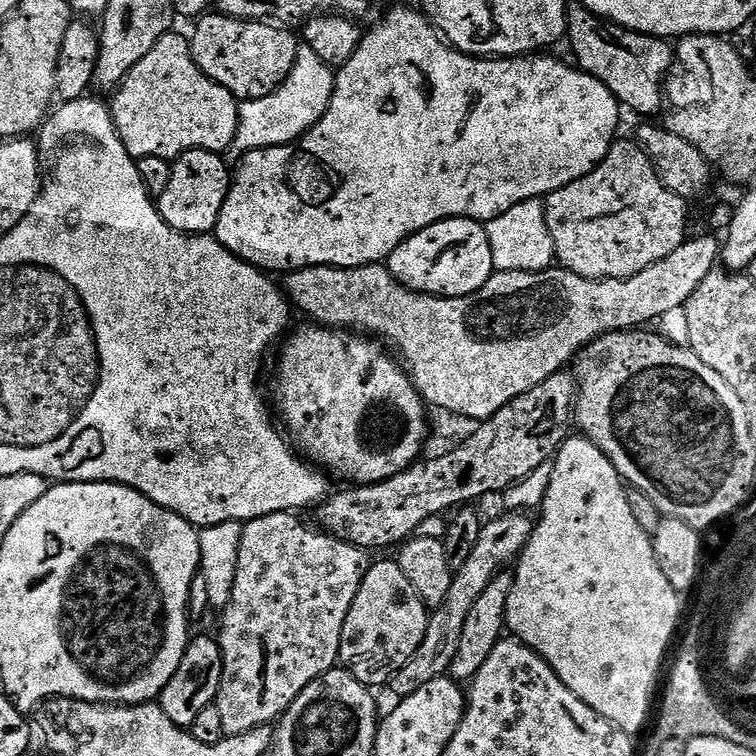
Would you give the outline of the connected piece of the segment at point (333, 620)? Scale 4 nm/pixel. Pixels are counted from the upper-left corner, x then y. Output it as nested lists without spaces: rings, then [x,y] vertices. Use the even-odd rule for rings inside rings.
[[[292,512],[266,514],[244,524],[238,554],[238,574],[218,639],[224,659],[224,681],[215,707],[222,710],[225,736],[244,736],[255,728],[272,726],[289,706],[320,676],[337,667],[342,626],[354,606],[354,598],[370,567],[369,553],[348,541],[327,534],[319,527],[307,528]]]

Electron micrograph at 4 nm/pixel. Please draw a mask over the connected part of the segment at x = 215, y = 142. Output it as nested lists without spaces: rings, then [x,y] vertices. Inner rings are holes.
[[[173,30],[163,36],[158,42],[158,46],[154,46],[154,50],[150,50],[150,54],[146,54],[146,58],[142,58],[142,62],[138,62],[138,66],[134,66],[134,70],[130,70],[128,77],[120,83],[120,87],[114,93],[114,99],[111,101],[110,107],[112,110],[112,119],[116,122],[116,129],[120,131],[122,142],[126,146],[126,150],[131,156],[143,158],[146,156],[157,156],[163,160],[172,162],[176,157],[182,155],[184,152],[189,152],[195,148],[205,148],[211,152],[218,152],[221,154],[227,153],[227,148],[230,149],[236,143],[236,134],[240,130],[240,104],[238,103],[232,91],[226,86],[222,86],[218,82],[214,82],[201,70],[196,64],[196,60],[192,56],[192,45],[187,35],[179,36],[179,31]]]

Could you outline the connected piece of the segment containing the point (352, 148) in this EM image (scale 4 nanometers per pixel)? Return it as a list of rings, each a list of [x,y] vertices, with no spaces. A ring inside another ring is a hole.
[[[392,8],[373,32],[365,31],[354,58],[350,58],[350,62],[346,62],[336,72],[336,89],[326,114],[299,143],[243,153],[244,161],[241,162],[240,169],[235,169],[232,191],[228,194],[228,201],[224,203],[214,233],[215,239],[225,244],[234,255],[272,274],[287,274],[298,268],[314,266],[361,268],[371,264],[384,264],[390,253],[416,232],[426,230],[443,220],[493,220],[498,218],[498,214],[506,214],[510,206],[518,206],[518,202],[547,198],[554,190],[562,190],[570,186],[570,182],[578,182],[606,159],[618,136],[616,131],[620,128],[622,105],[602,81],[579,66],[571,68],[570,65],[548,56],[552,54],[499,58],[467,56],[444,39],[435,23],[423,11],[413,8]],[[332,168],[340,168],[340,176]]]

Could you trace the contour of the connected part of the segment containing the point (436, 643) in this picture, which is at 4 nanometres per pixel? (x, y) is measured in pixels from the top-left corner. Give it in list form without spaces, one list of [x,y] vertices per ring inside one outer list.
[[[508,512],[503,515],[489,524],[487,521],[481,527],[478,546],[474,546],[470,558],[466,558],[466,566],[454,572],[450,594],[446,594],[446,602],[442,602],[442,606],[438,606],[429,615],[426,638],[422,646],[418,646],[414,658],[410,658],[410,662],[406,662],[406,666],[402,666],[402,670],[398,670],[392,677],[390,688],[397,692],[397,697],[414,694],[414,690],[422,690],[426,682],[434,682],[434,678],[449,675],[454,654],[458,654],[458,642],[462,642],[462,629],[466,626],[466,617],[469,616],[470,610],[474,610],[474,602],[478,602],[478,598],[484,593],[486,586],[490,586],[492,579],[505,571],[527,547],[528,540],[532,537],[533,517],[522,512]]]

